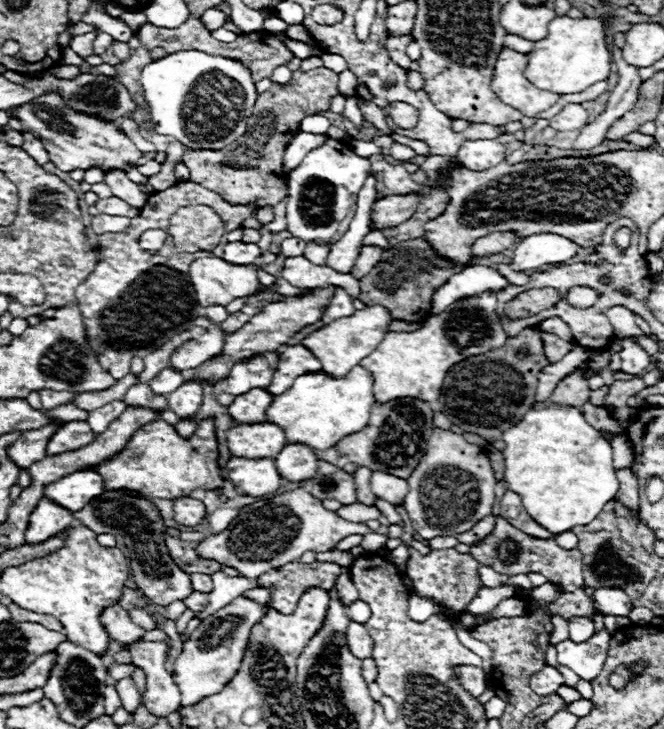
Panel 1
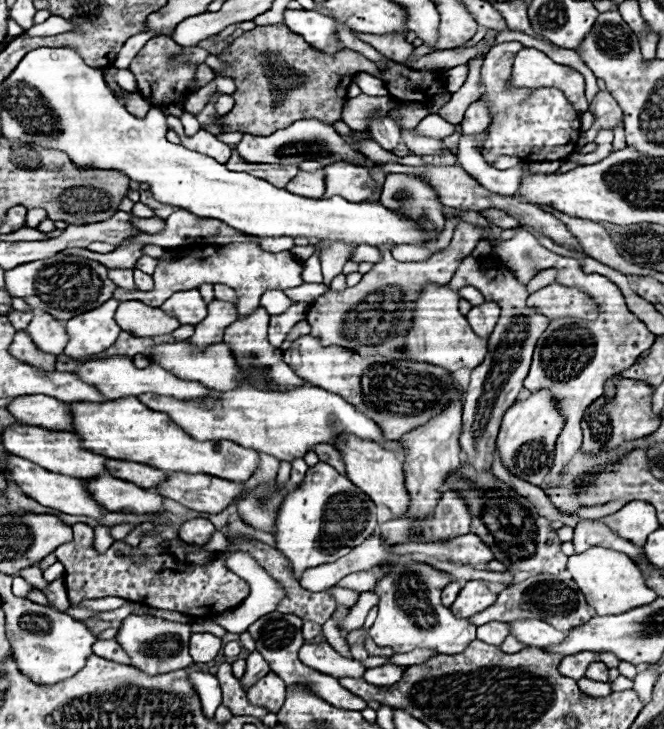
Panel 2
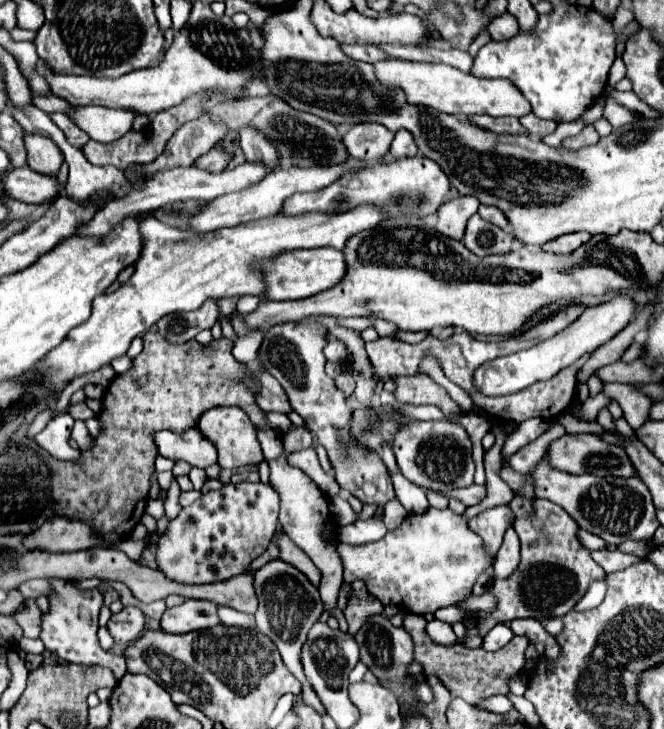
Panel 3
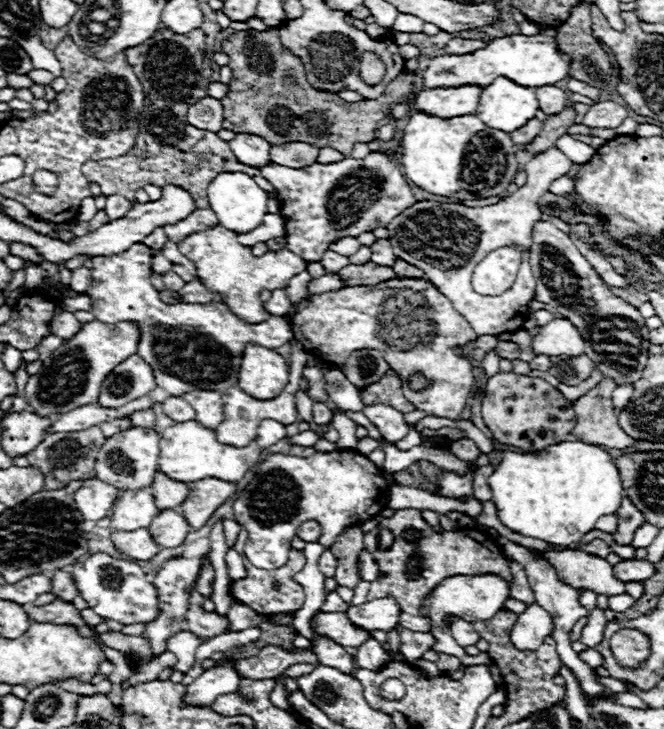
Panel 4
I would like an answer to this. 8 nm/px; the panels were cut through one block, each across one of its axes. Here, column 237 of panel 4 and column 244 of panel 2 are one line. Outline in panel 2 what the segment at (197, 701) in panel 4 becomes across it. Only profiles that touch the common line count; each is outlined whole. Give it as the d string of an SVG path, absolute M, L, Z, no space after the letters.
M254 650L254 652L246 658L246 672L244 672L244 676L240 678L244 690L248 690L250 686L254 686L254 684L256 684L260 678L264 678L268 672L270 672L268 662L262 658L260 652Z

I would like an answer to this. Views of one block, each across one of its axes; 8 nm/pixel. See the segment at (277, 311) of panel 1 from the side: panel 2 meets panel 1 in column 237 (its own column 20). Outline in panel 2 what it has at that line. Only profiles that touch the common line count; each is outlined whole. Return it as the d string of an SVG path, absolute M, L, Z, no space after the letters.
M16 332L16 336L14 336L8 352L10 352L16 360L20 360L20 362L24 362L24 364L28 364L28 366L54 372L56 356L40 352L40 350L32 344L32 340L30 340L30 336L28 336L26 332Z

